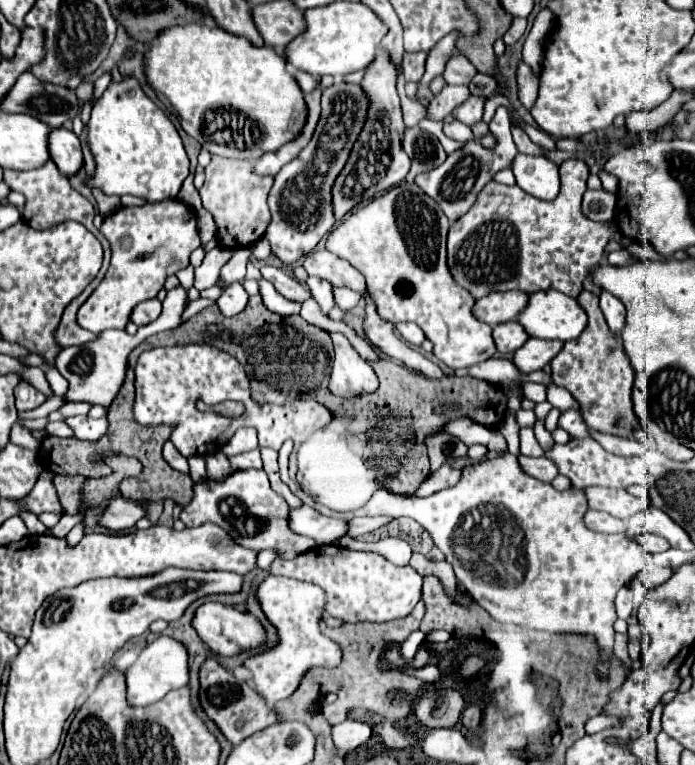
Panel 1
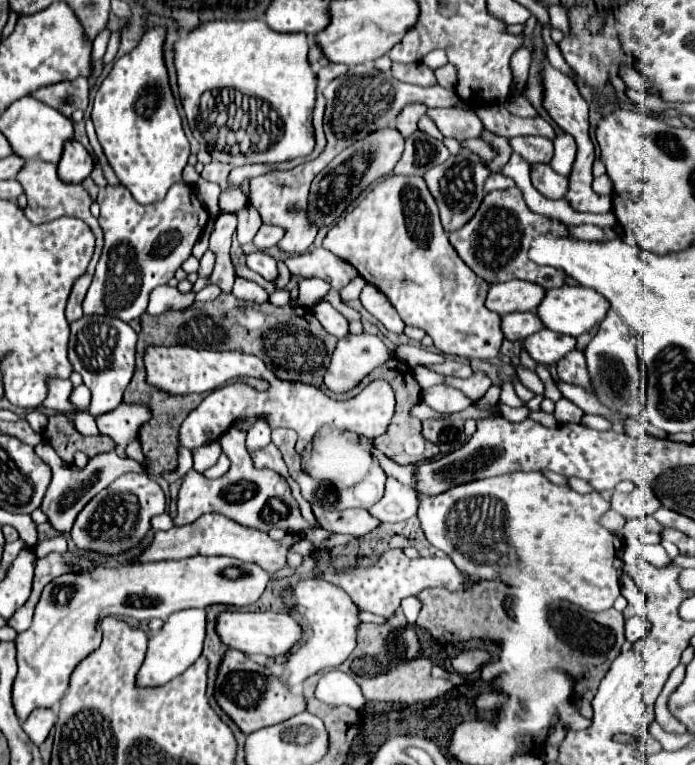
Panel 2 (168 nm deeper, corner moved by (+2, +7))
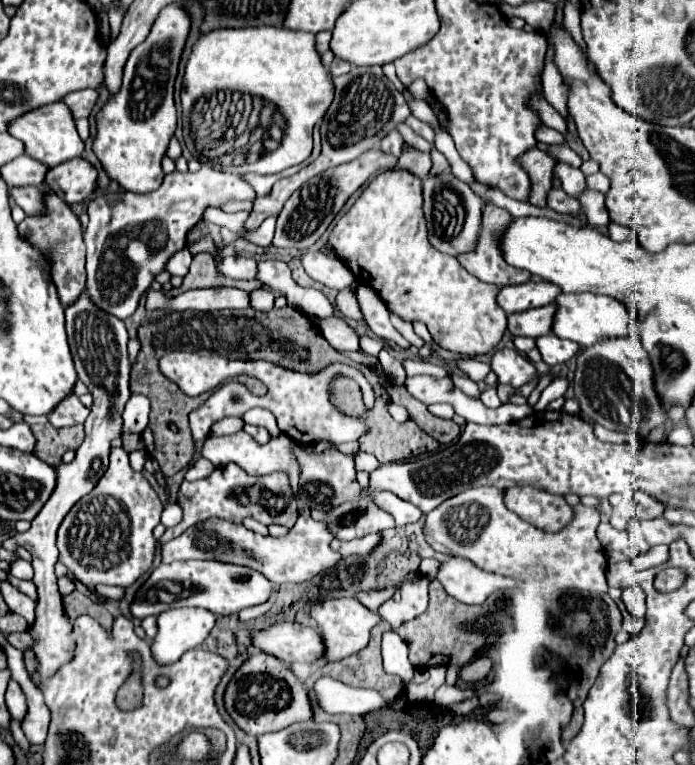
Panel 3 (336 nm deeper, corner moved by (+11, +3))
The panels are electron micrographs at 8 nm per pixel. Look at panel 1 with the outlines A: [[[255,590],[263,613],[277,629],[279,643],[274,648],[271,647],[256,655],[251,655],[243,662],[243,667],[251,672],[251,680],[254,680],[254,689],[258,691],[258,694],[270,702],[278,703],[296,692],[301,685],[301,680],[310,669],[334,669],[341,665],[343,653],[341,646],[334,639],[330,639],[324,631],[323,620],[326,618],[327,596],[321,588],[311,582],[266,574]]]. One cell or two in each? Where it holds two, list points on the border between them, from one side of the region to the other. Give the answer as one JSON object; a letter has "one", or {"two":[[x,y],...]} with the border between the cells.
{"A":"one"}

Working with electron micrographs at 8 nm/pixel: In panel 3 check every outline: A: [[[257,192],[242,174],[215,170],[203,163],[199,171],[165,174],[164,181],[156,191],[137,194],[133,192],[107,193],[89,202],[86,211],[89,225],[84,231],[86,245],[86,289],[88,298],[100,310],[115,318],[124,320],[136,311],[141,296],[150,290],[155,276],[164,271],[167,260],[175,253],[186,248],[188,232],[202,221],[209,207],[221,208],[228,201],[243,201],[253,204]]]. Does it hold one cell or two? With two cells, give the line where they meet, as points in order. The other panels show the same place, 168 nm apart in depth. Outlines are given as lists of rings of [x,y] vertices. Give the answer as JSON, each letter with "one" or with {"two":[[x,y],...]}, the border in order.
{"A":"one"}

